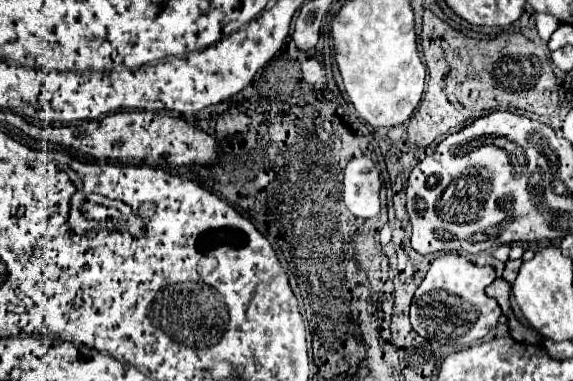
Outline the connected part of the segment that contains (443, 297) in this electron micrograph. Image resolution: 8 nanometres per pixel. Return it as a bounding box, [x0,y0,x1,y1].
[410,253,502,345]

